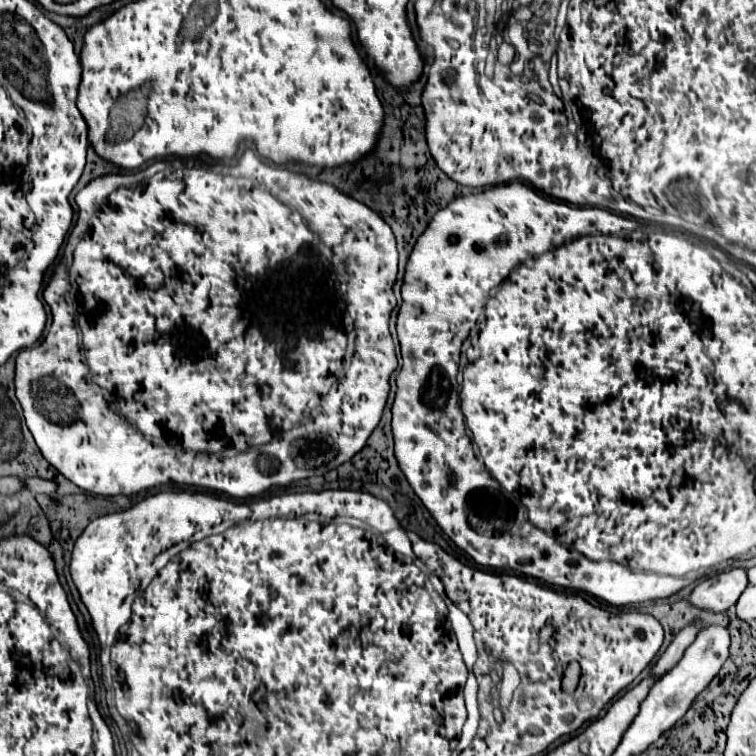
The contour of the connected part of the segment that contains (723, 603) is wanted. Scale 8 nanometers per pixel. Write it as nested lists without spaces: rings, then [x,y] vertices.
[[[734,567],[730,571],[716,573],[702,581],[690,595],[692,605],[710,611],[726,611],[736,605],[742,591],[748,587],[748,573],[744,567]]]

